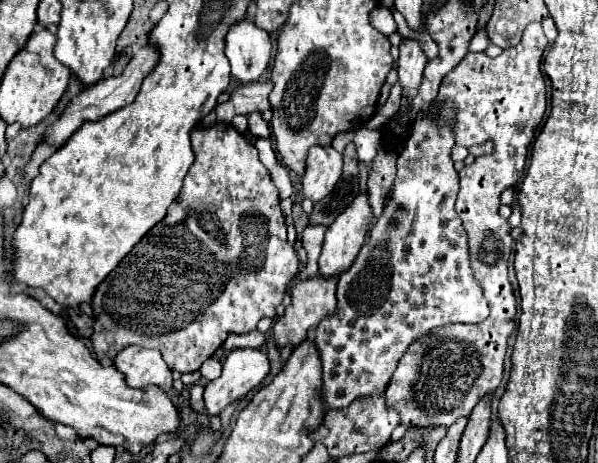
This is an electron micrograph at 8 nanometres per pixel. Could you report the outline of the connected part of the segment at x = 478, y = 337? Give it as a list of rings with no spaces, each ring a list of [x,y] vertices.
[[[529,23],[519,45],[505,49],[495,59],[467,53],[441,81],[435,107],[445,99],[453,99],[457,107],[461,107],[457,111],[455,127],[457,145],[471,147],[487,139],[493,139],[495,143],[491,155],[477,157],[459,171],[461,191],[455,203],[455,211],[469,237],[473,277],[477,277],[491,313],[477,325],[453,323],[449,327],[435,327],[429,335],[411,343],[403,353],[385,391],[385,401],[387,407],[399,413],[401,425],[407,431],[415,427],[451,427],[457,419],[471,415],[481,395],[501,385],[507,341],[515,329],[517,299],[507,277],[507,259],[513,251],[511,225],[499,215],[499,197],[505,189],[515,187],[523,179],[529,145],[545,115],[547,87],[541,73],[541,61],[547,43],[541,23]]]

